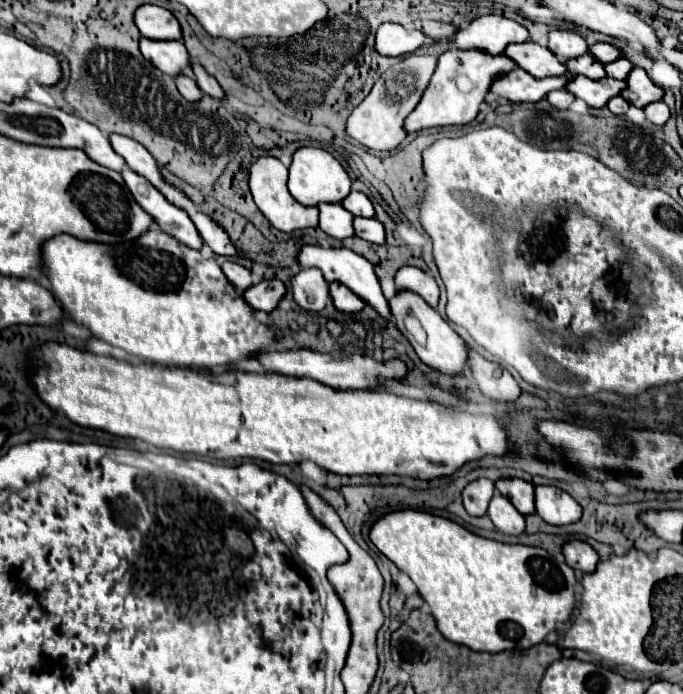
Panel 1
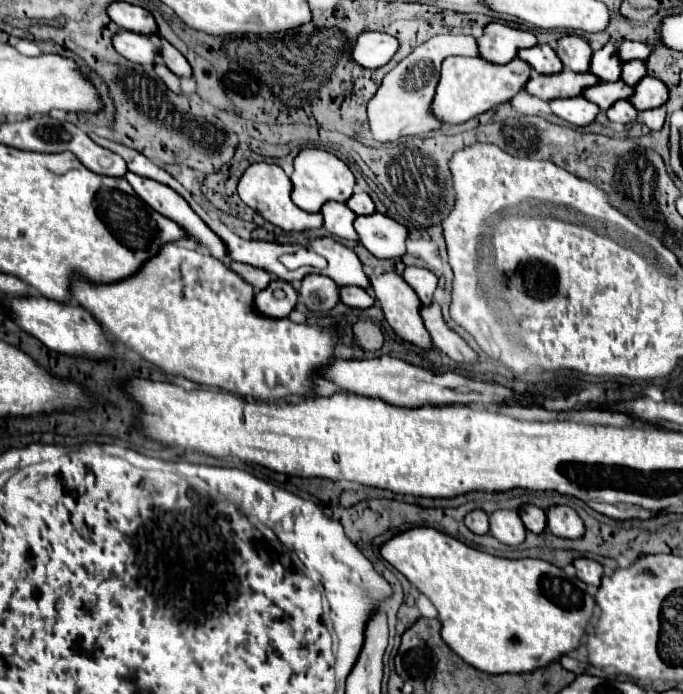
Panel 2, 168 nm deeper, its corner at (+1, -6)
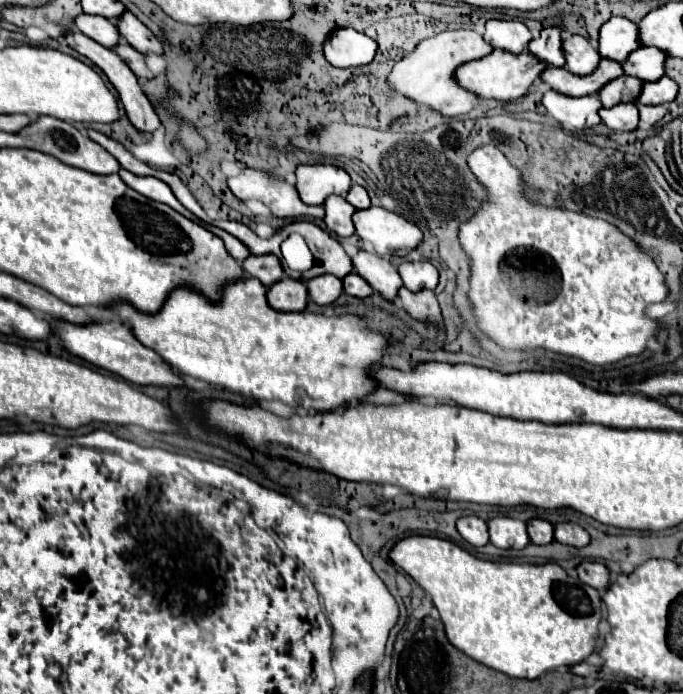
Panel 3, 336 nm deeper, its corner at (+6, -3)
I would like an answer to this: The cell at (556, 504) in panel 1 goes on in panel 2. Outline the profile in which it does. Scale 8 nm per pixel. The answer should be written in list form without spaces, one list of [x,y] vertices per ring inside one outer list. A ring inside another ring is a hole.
[[[554,506],[548,512],[548,530],[560,538],[582,538],[584,522],[568,506]]]

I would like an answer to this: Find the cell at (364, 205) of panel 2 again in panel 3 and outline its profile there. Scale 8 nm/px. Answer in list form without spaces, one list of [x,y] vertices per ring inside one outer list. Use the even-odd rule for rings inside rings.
[[[353,185],[345,197],[355,209],[367,209],[369,207],[369,195],[361,185]]]

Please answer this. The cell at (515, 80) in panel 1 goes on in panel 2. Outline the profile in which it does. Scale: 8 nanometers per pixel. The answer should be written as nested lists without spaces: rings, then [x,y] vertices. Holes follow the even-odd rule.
[[[562,70],[558,74],[538,74],[532,72],[526,90],[532,96],[538,96],[540,100],[554,100],[554,98],[574,98],[582,96],[582,92],[590,86],[600,84],[598,76],[592,76],[590,72],[568,72]]]

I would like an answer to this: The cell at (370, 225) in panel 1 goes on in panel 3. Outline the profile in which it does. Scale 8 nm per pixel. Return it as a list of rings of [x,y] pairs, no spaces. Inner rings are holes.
[[[369,207],[369,209],[363,209],[363,211],[355,211],[353,213],[353,223],[355,223],[355,229],[357,229],[357,235],[367,241],[375,253],[395,253],[401,249],[401,255],[407,255],[421,239],[423,239],[423,233],[421,229],[407,221],[405,217],[397,215],[397,213],[391,213],[383,207]]]

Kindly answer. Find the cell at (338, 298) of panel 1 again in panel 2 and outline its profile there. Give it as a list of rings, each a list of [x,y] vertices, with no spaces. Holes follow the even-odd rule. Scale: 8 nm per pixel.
[[[344,286],[340,288],[340,300],[352,308],[370,308],[374,304],[374,298],[370,292],[358,286]]]

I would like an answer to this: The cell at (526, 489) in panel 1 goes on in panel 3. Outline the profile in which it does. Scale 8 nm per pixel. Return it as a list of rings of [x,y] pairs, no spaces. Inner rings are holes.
[[[533,519],[527,525],[527,533],[535,545],[547,545],[553,541],[553,525],[543,519]]]

